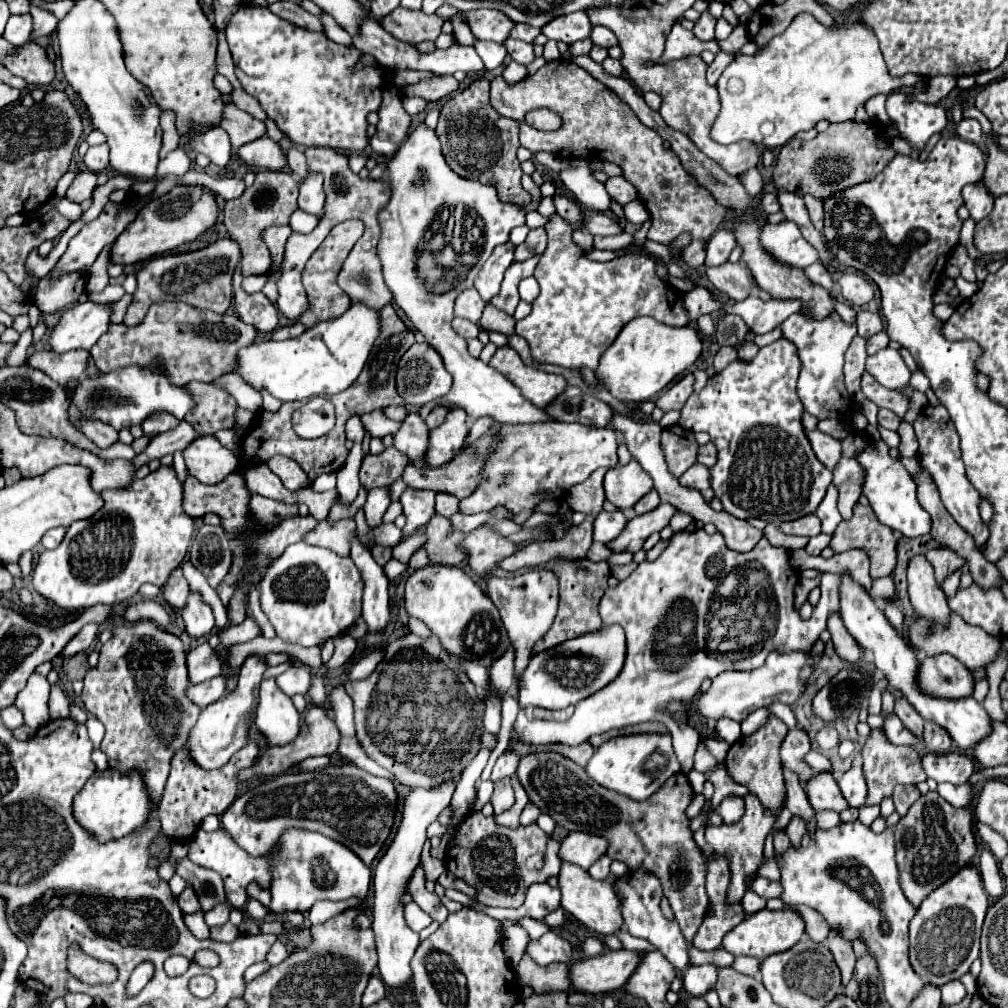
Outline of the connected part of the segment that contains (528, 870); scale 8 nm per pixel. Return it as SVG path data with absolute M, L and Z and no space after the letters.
M472 812L460 824L460 830L456 836L456 846L448 852L446 866L456 878L464 880L468 886L472 886L476 890L476 896L474 896L476 902L480 902L484 906L518 908L524 902L524 894L532 882L546 882L548 876L556 876L560 872L562 860L558 856L558 850L560 850L560 842L554 840L552 836L548 836L546 832L542 832L538 828L538 824L520 826L518 830L510 830L510 828L496 826L492 816L484 816L482 812Z

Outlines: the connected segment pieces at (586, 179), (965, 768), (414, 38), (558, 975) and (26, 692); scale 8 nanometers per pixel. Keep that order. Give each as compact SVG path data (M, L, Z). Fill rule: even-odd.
M570 160L572 168L560 172L562 184L574 194L578 204L594 212L612 212L614 200L606 192L604 184L594 180L588 170L588 160Z
M960 752L924 754L922 770L936 782L966 784L968 778L974 774L974 762L972 762L972 758L968 758L966 754L960 754Z
M398 6L394 12L390 12L388 16L380 20L384 30L388 30L394 38L408 42L408 44L418 44L424 40L436 42L436 38L440 36L442 22L444 18L438 18L436 14L426 16L420 10L418 12L404 10L402 6Z
M523 956L522 962L516 968L516 974L522 986L532 986L538 994L548 994L556 990L570 992L570 972L566 964L536 966L532 958Z
M32 674L28 678L28 684L24 690L18 692L14 706L24 714L24 724L32 730L38 730L44 726L50 716L48 716L48 698L50 698L50 684L44 676Z

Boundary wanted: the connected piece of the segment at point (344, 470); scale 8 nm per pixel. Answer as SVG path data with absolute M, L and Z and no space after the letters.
M354 444L352 446L352 456L348 456L348 462L336 472L336 476L338 476L338 492L340 492L344 504L352 502L356 498L358 490L360 490L360 478L358 478L360 458L362 458L362 446Z

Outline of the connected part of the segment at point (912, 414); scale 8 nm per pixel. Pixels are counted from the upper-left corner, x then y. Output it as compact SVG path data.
M904 386L902 388L910 398L912 398L912 410L908 412L908 416L904 416L904 420L908 422L908 424L914 424L914 420L916 420L916 416L920 414L920 408L924 408L924 406L928 406L928 398L926 398L926 394L922 394L922 392L916 392L916 390L912 390L910 386Z

